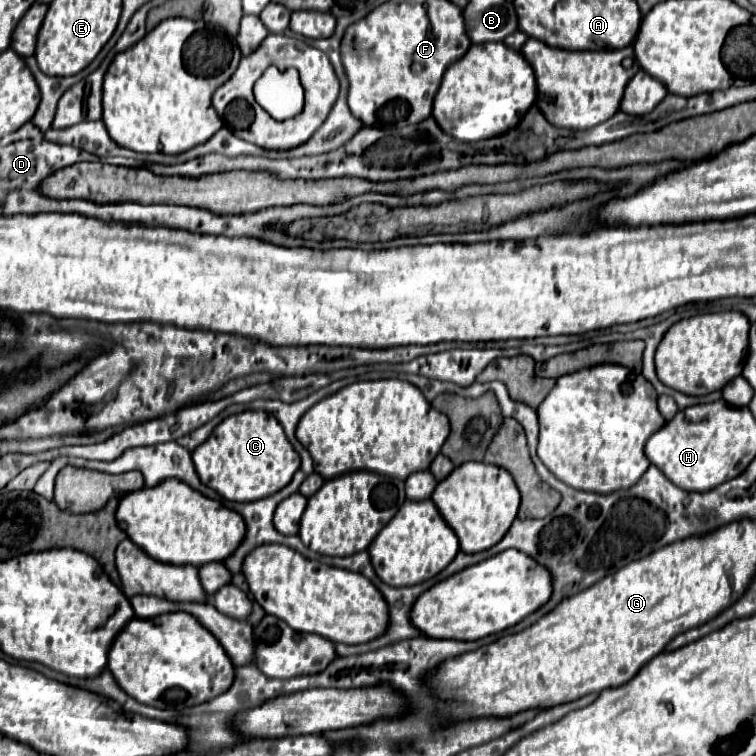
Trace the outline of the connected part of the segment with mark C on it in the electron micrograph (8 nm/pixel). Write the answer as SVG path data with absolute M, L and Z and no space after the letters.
M243 411L243 413L223 419L217 425L217 429L213 429L213 433L209 435L209 441L201 443L193 451L193 463L195 463L201 483L215 489L223 499L227 499L227 501L257 501L257 499L269 497L269 495L277 493L279 489L283 489L291 481L293 473L299 469L301 459L295 453L295 449L291 447L291 443L287 441L279 421L273 415L269 415L265 411Z

